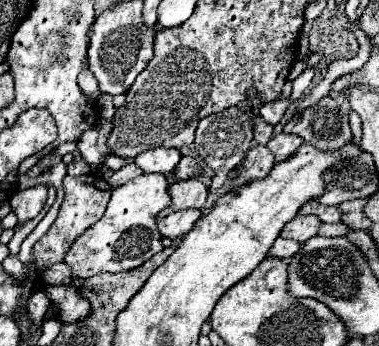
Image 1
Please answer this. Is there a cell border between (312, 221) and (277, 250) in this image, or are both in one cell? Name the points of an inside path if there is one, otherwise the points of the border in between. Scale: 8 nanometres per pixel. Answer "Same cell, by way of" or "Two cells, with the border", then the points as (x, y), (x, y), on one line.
Two cells, with the border (280, 236), (288, 239), (293, 239), (294, 241), (297, 241), (301, 244)

